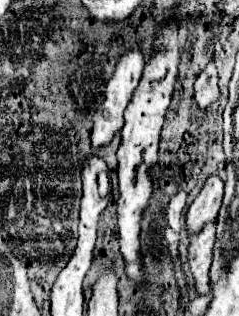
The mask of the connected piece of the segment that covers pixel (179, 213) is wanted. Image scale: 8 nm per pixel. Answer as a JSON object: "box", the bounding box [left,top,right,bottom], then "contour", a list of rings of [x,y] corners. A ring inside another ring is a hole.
{"box":[165,193,187,233],"contour":[[[177,193],[177,195],[171,199],[169,207],[167,207],[165,219],[167,219],[167,225],[169,225],[175,233],[181,231],[181,217],[183,217],[185,201],[187,201],[187,193]]]}

